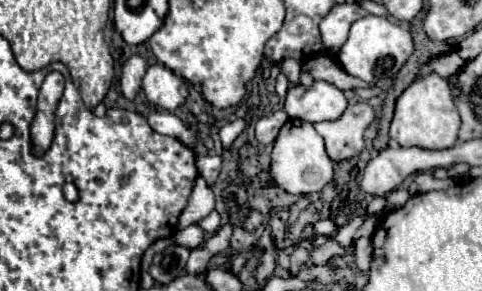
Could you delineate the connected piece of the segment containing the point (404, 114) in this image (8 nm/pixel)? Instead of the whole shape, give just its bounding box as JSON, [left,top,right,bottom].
[389,72,461,150]

